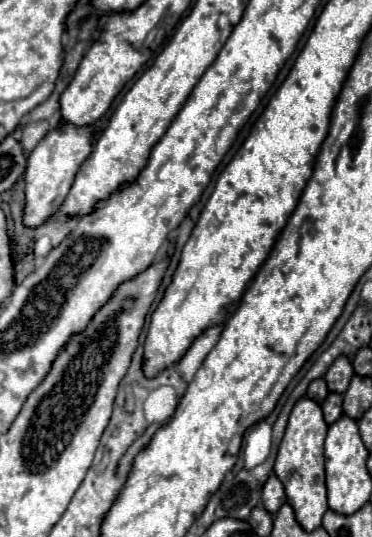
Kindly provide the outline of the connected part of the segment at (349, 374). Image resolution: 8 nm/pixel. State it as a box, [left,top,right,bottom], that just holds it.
[325,356,353,394]

